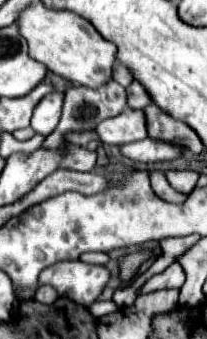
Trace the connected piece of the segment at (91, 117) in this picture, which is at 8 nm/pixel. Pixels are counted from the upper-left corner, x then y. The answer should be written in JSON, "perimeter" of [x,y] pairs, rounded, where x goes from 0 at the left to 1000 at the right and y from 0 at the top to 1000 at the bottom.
{"perimeter":[[[522,242],[522,248],[483,254],[483,260],[415,260],[415,254],[348,254],[348,260],[329,260],[309,271],[309,319],[300,319],[290,366],[213,413],[203,437],[222,437],[222,442],[280,442],[280,448],[290,448],[290,437],[329,437],[319,395],[338,395],[357,383],[425,383],[444,372],[473,372],[493,354],[570,342],[599,324],[599,313],[609,313],[609,271],[560,242]]]}

